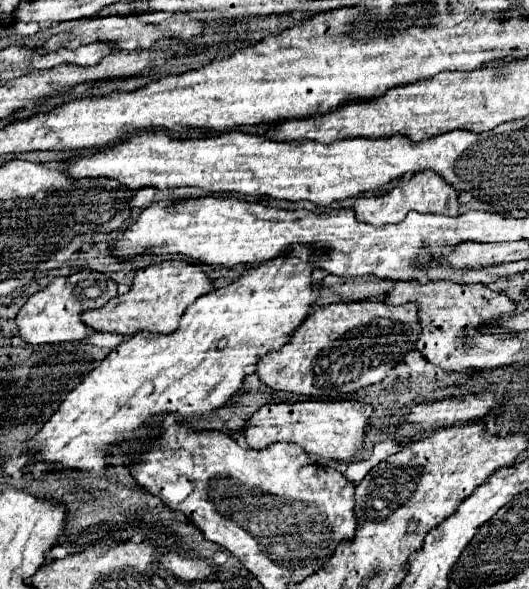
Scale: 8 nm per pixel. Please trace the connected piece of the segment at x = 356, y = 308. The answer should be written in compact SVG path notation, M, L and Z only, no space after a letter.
M375 300L363 302L343 302L331 306L317 306L313 314L295 330L291 342L287 342L279 352L267 352L255 364L259 380L277 392L293 392L311 396L315 400L339 400L369 384L381 382L391 368L403 362L405 354L413 352L413 342L421 334L417 322L417 306L413 302L401 306L389 306Z

